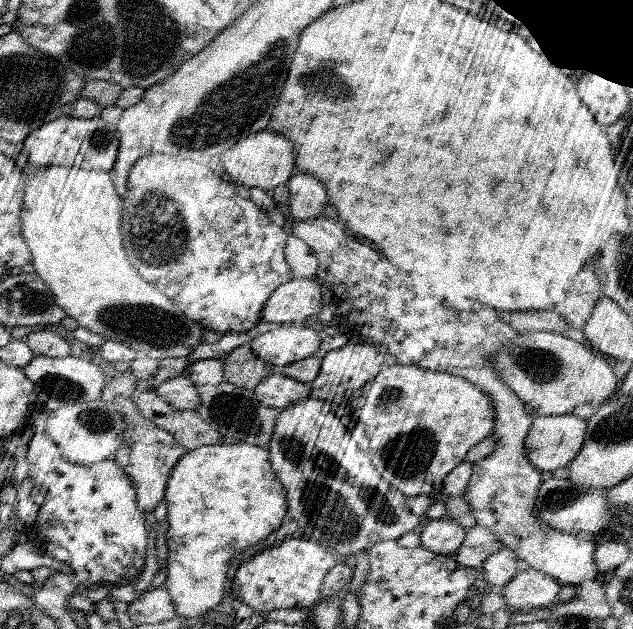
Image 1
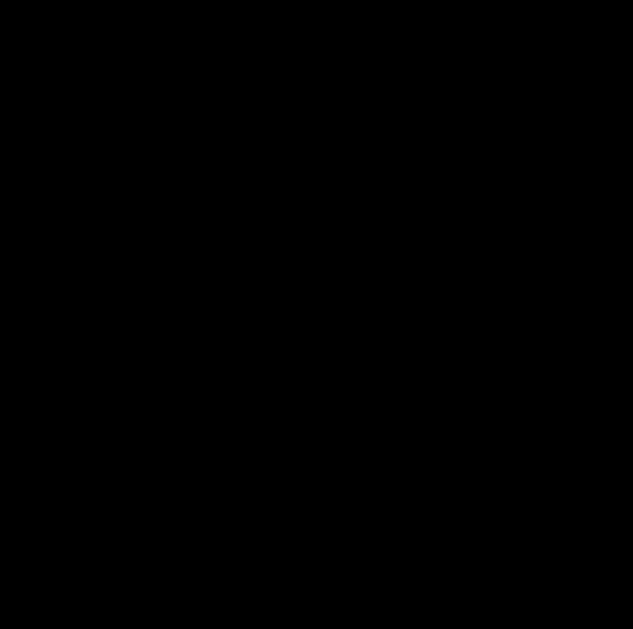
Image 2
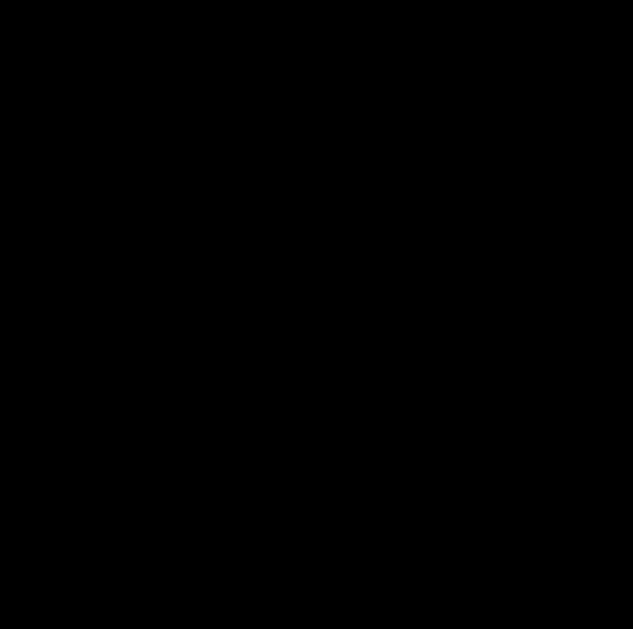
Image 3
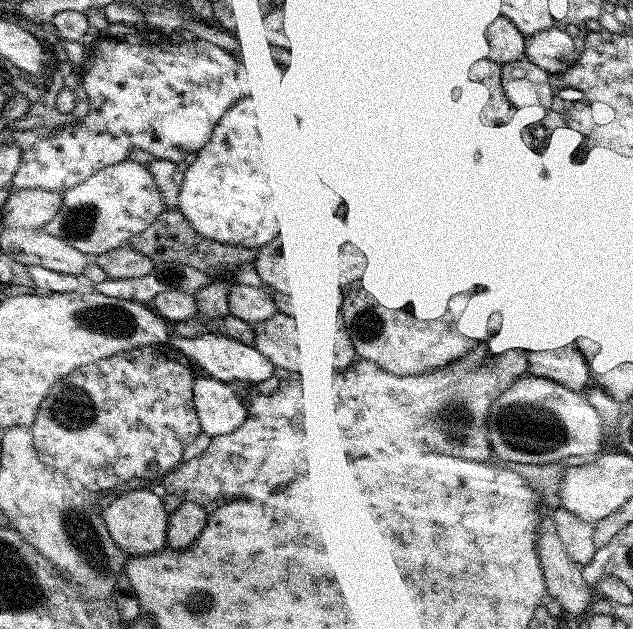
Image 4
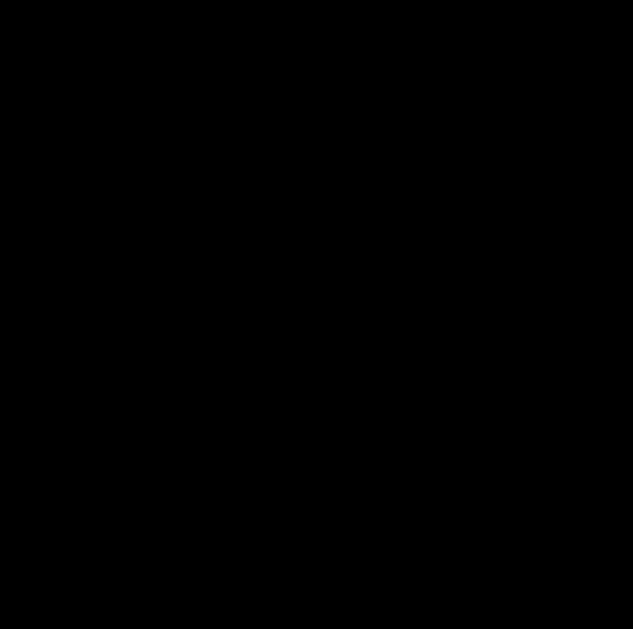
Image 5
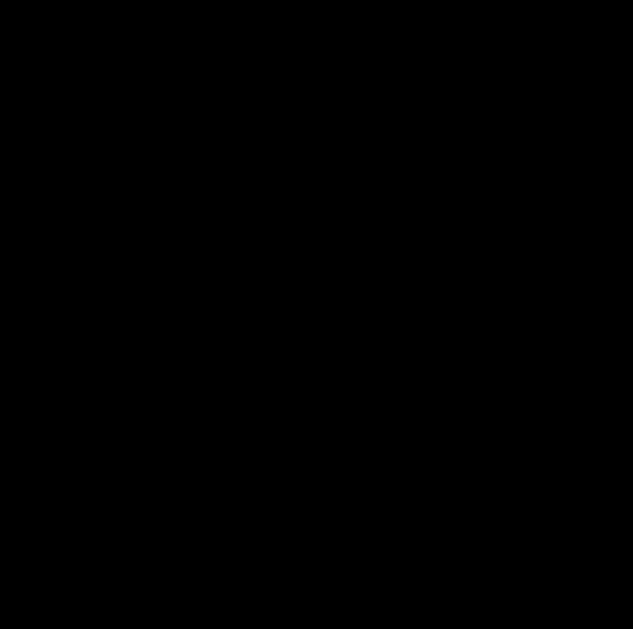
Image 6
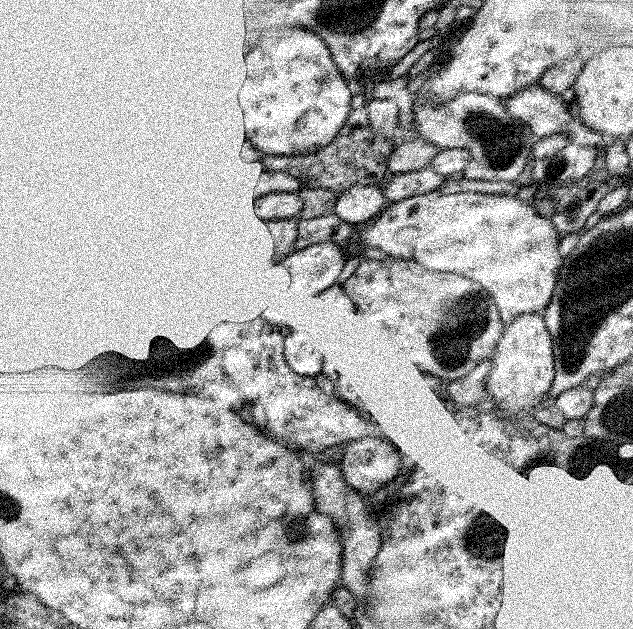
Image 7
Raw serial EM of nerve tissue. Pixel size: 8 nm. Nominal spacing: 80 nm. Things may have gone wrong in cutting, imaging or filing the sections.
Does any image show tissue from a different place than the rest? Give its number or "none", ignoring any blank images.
none

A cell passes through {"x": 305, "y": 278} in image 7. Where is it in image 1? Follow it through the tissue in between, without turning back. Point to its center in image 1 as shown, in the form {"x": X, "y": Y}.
{"x": 277, "y": 347}

